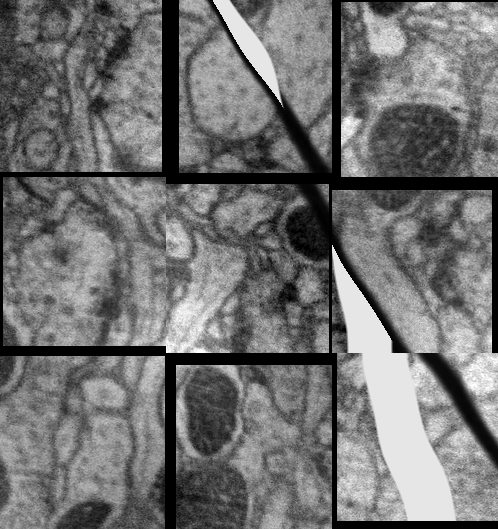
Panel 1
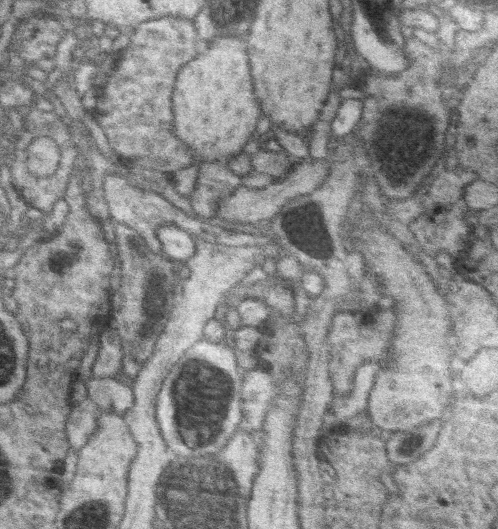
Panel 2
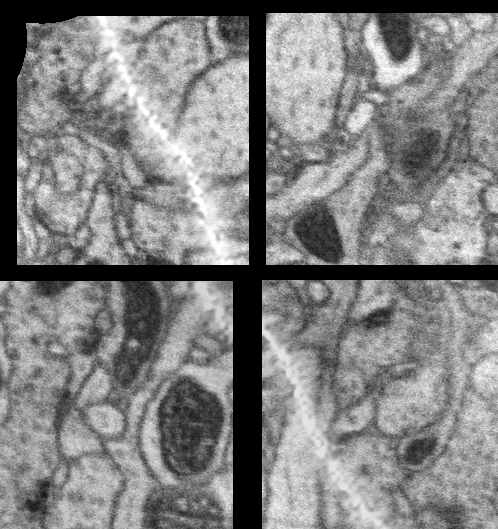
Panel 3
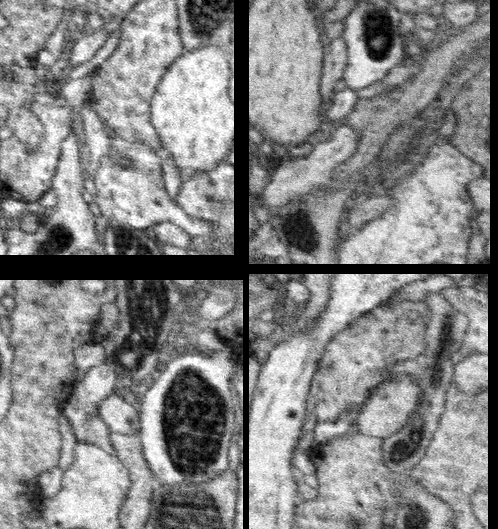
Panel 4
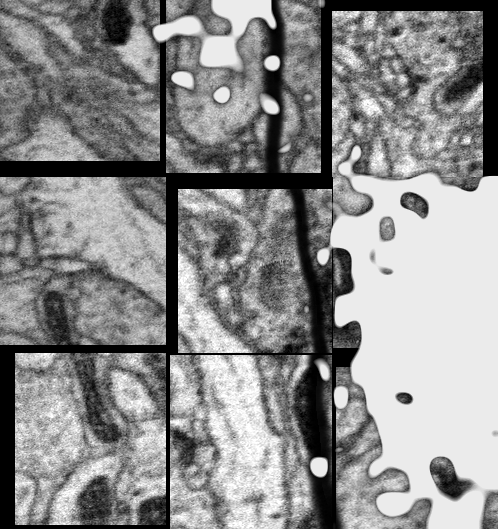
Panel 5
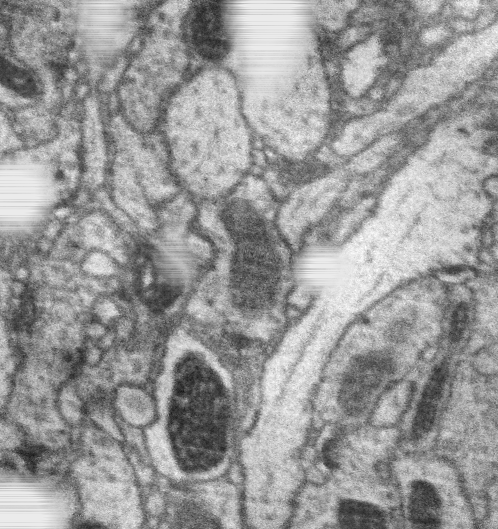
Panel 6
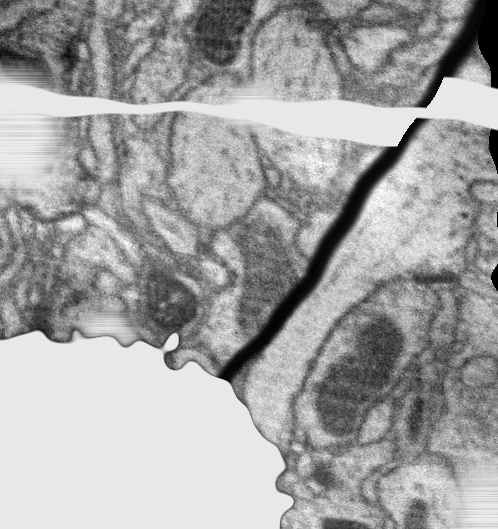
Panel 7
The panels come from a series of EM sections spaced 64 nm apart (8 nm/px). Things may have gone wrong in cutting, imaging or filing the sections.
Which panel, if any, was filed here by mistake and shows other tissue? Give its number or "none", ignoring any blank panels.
none

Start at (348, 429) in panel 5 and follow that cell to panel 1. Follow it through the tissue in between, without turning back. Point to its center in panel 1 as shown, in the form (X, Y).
(104, 393)

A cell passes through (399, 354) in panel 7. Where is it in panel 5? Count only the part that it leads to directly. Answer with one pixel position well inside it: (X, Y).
(135, 335)

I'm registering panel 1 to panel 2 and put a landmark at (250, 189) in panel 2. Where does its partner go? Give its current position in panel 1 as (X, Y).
(256, 188)

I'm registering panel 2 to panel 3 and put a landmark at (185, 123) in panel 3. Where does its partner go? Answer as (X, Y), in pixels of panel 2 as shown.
(175, 114)

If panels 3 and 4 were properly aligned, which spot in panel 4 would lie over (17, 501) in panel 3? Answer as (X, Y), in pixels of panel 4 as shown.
(22, 492)

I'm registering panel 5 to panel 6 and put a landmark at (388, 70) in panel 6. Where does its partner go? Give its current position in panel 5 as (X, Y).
(116, 53)

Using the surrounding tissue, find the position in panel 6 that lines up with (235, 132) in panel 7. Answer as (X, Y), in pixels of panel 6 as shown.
(226, 117)

